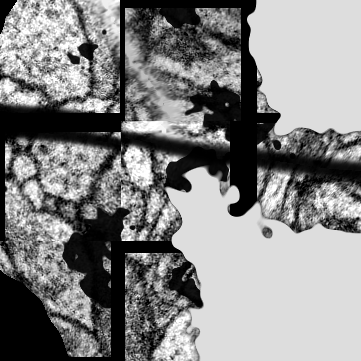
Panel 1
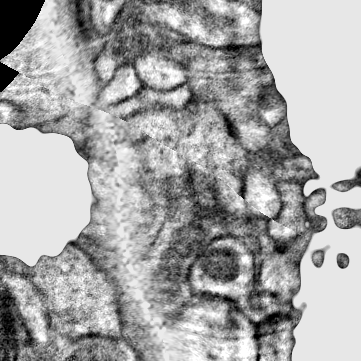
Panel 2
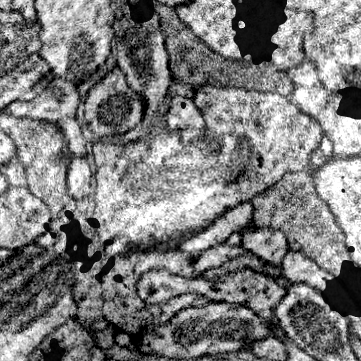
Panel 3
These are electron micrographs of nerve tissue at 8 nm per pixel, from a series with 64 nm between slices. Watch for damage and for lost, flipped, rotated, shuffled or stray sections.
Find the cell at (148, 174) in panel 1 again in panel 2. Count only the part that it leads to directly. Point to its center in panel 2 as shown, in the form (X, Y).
(140, 209)

